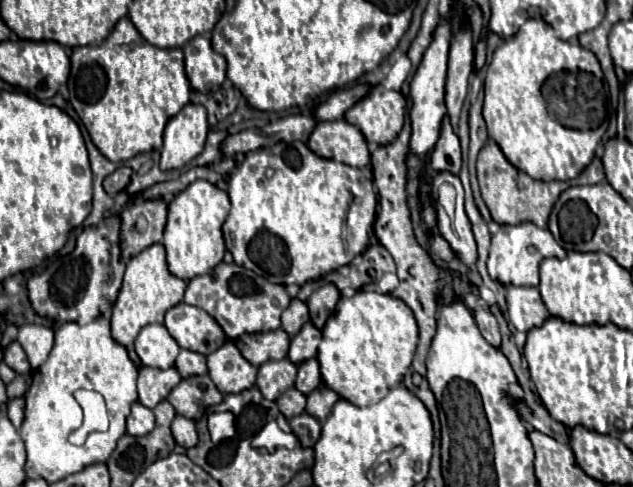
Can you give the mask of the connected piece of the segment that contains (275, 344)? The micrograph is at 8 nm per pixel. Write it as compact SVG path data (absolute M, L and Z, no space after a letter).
M282 328L270 330L270 332L258 332L258 334L244 334L234 340L242 356L254 364L260 366L266 360L282 360L288 356L290 348L290 336Z

